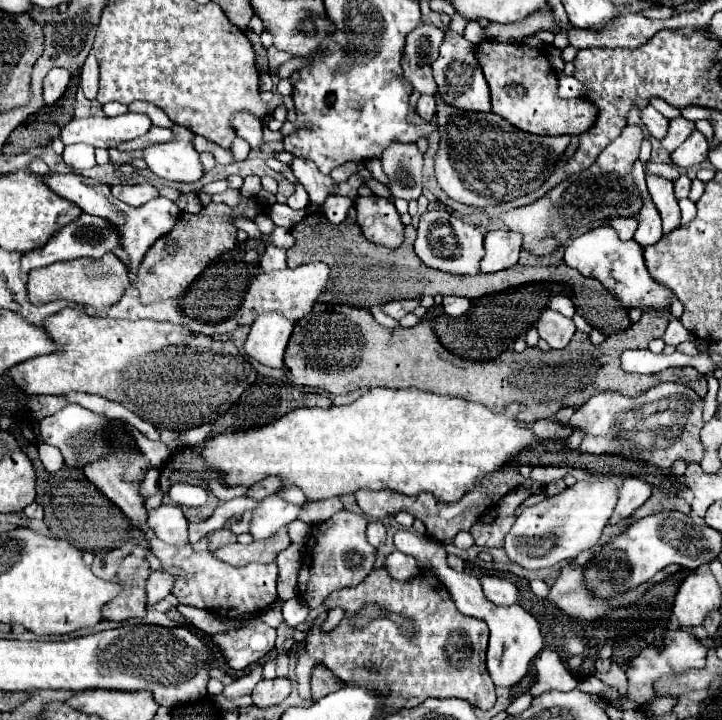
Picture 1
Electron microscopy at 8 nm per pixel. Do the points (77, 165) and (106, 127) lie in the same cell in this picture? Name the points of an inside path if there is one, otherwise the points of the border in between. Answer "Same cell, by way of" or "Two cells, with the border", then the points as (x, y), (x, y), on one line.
Two cells, with the border (66, 145), (85, 143), (91, 145), (95, 149)

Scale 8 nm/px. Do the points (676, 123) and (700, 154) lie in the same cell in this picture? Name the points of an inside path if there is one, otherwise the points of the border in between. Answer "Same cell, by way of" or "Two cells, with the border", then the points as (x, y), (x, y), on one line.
Two cells, with the border (670, 155), (681, 144), (683, 144), (683, 142), (696, 129)

